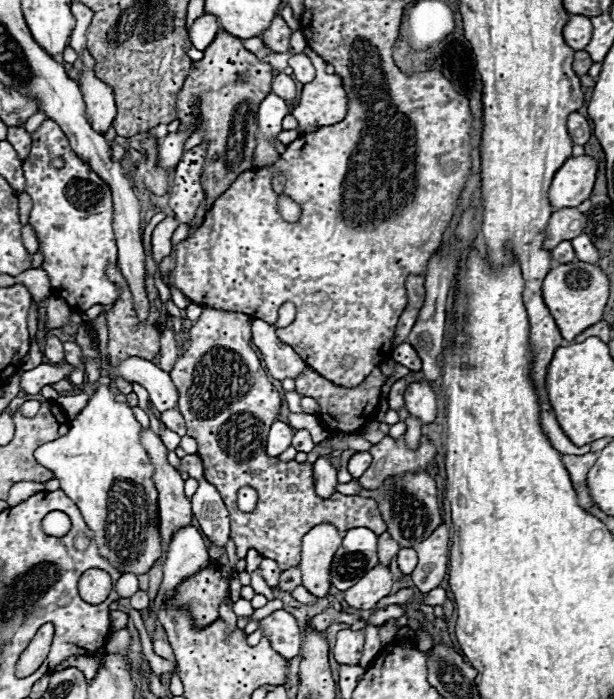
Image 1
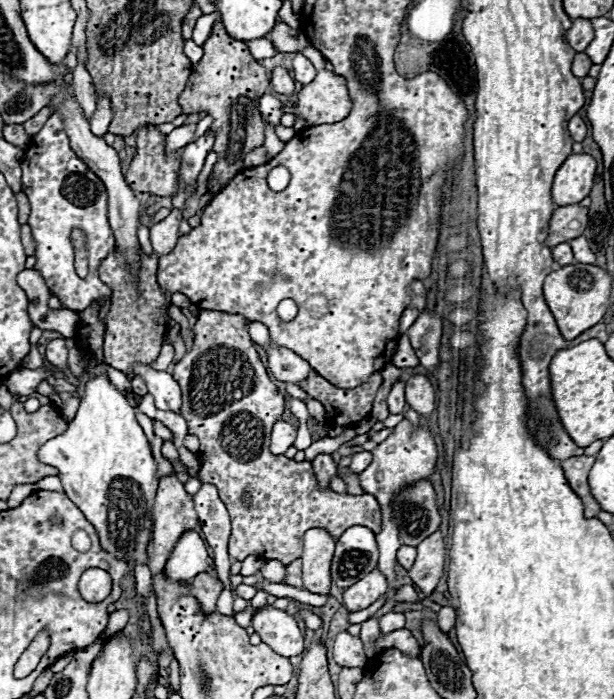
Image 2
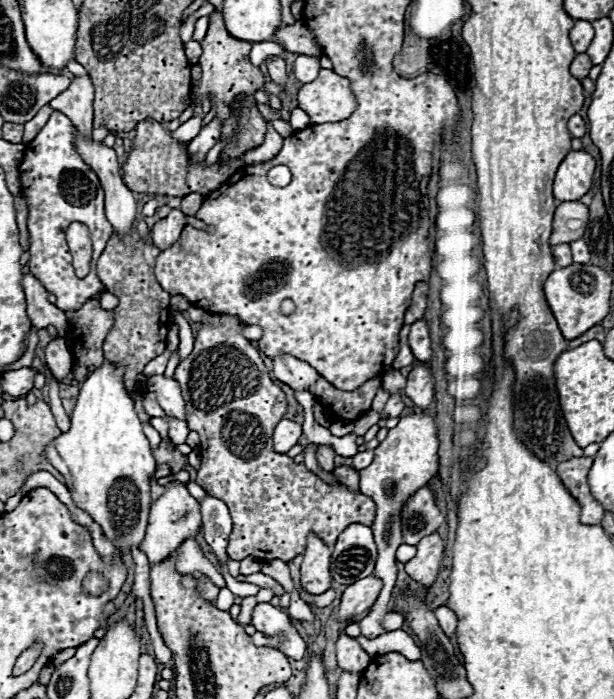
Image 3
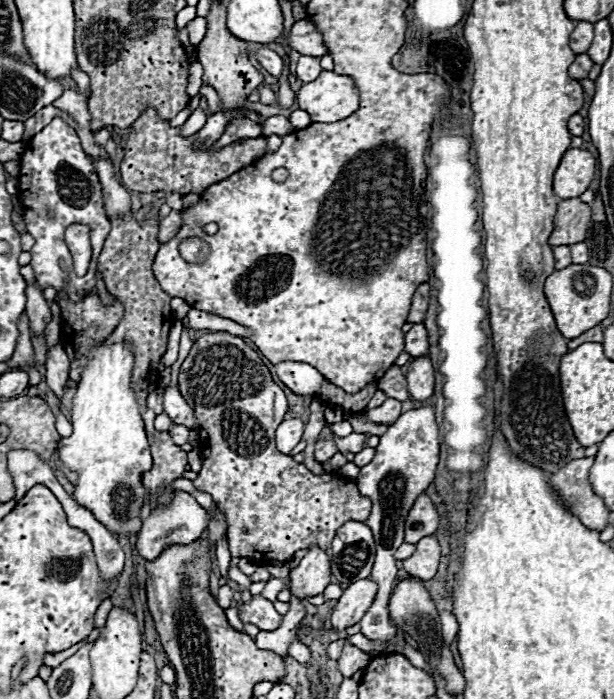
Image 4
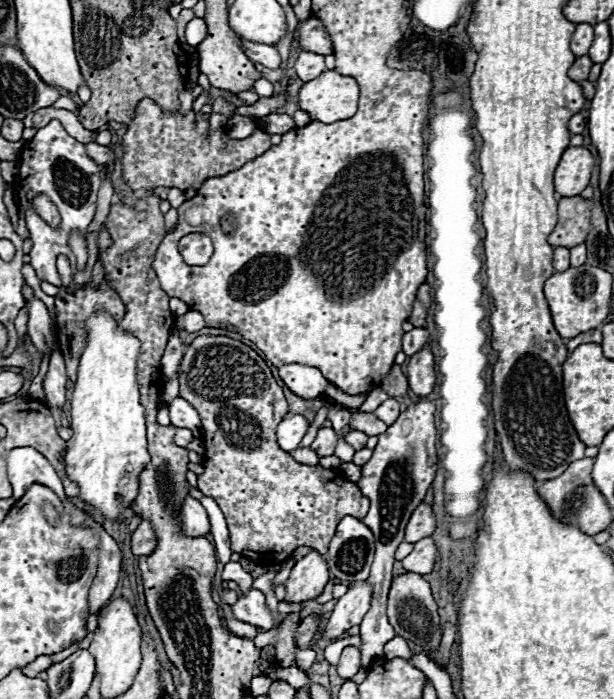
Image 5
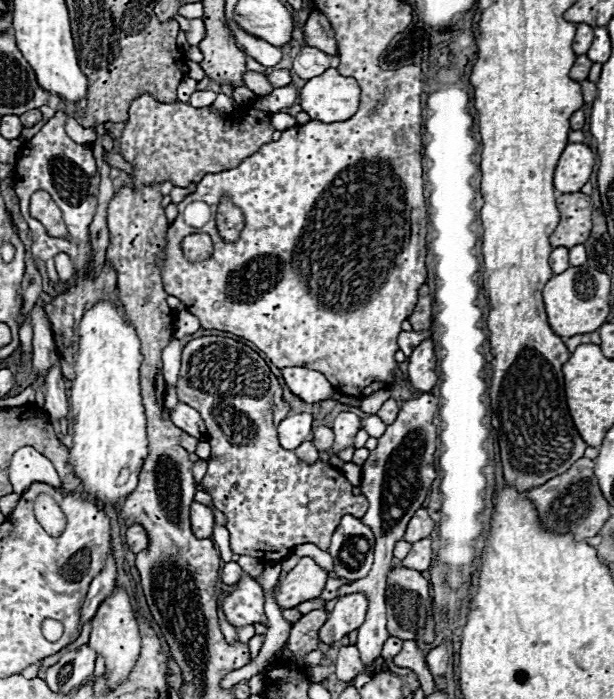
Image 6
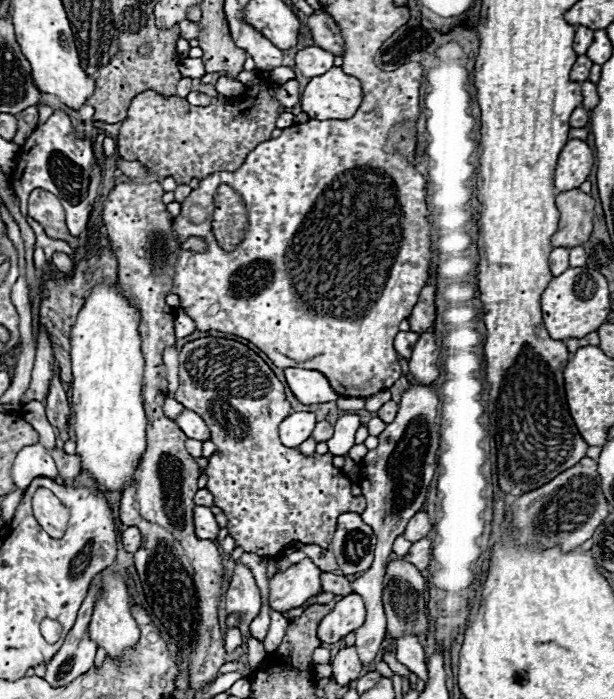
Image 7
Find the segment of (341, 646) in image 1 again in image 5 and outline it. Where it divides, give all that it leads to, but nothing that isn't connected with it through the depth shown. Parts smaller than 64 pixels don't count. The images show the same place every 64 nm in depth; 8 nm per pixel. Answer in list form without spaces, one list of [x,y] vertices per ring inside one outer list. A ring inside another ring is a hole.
[[[346,646],[342,656],[340,656],[340,662],[338,662],[338,674],[348,680],[360,668],[362,668],[362,664],[360,664],[360,650],[356,646]]]

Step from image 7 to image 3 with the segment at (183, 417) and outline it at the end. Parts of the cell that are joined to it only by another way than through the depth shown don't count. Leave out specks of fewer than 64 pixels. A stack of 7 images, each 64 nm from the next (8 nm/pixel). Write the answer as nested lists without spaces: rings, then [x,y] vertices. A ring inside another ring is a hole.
[[[154,374],[148,378],[148,392],[158,394],[158,404],[164,408],[168,416],[184,420],[184,400],[174,378],[166,378],[164,374]]]

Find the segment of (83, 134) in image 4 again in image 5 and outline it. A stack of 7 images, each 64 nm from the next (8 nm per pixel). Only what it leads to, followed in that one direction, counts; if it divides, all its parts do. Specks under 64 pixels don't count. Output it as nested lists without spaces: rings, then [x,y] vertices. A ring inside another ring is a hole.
[[[62,94],[52,106],[58,109],[70,110],[70,112],[74,112],[74,114],[80,118],[80,106],[78,106],[78,102],[74,100],[74,96],[70,96],[70,94]],[[86,142],[86,152],[88,156],[96,162],[96,164],[110,164],[112,162],[112,154],[110,154],[110,148],[108,146],[100,146],[96,142]]]

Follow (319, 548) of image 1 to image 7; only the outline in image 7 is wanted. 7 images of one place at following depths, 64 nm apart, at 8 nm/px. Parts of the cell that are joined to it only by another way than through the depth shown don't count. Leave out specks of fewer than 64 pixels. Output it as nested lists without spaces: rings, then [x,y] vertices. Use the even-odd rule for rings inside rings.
[[[304,558],[302,562],[290,566],[286,572],[278,572],[274,578],[270,578],[270,608],[286,612],[320,594],[320,574],[322,570],[310,558]]]

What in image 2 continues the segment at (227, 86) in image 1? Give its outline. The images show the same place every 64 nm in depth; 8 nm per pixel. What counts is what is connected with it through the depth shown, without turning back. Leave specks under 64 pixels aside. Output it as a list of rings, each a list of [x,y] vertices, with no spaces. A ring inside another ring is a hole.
[[[220,20],[214,24],[214,32],[210,34],[210,40],[206,40],[204,56],[198,64],[194,64],[192,74],[186,82],[184,92],[180,94],[178,102],[182,108],[182,114],[196,114],[206,112],[214,118],[210,130],[214,132],[214,152],[218,154],[218,162],[212,170],[212,180],[216,180],[214,186],[208,188],[212,196],[216,196],[238,172],[242,172],[244,158],[248,152],[264,144],[264,122],[258,112],[258,98],[266,94],[270,86],[270,78],[266,68],[254,60],[254,56],[248,52],[248,46],[242,40],[236,40],[226,34]]]

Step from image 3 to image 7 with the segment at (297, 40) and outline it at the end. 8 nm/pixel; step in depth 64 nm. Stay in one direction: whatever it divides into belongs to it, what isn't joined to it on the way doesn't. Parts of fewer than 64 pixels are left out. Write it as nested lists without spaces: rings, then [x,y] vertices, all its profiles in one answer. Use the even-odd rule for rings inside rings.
[[[314,10],[314,14],[308,18],[308,30],[312,34],[314,46],[320,46],[322,50],[332,52],[334,56],[342,54],[340,28],[324,10]]]

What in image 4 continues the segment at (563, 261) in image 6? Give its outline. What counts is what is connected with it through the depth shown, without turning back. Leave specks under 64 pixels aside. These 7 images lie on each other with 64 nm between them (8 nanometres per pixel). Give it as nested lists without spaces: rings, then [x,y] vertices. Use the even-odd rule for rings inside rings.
[[[556,246],[554,248],[554,258],[556,258],[556,268],[566,268],[566,264],[572,264],[568,246]]]

